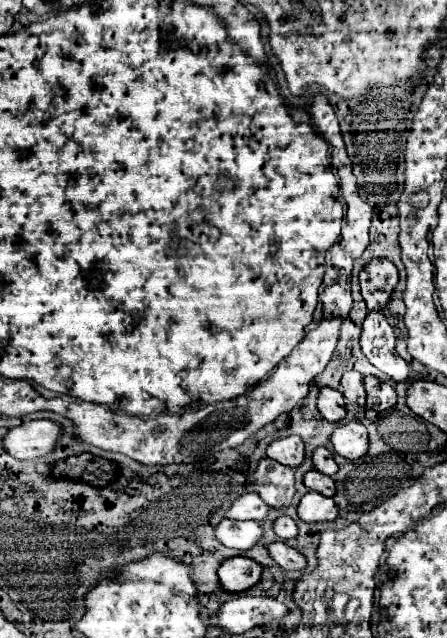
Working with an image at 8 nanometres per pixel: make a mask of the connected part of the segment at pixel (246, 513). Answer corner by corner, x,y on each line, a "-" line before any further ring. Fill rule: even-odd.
246,493
226,513
228,519
252,519
252,521
264,521
268,517
270,507
260,499
258,493

